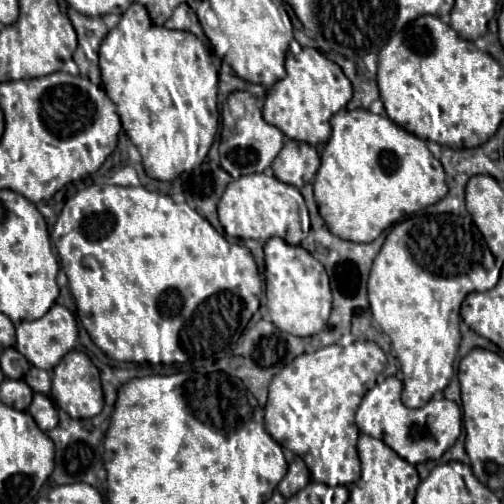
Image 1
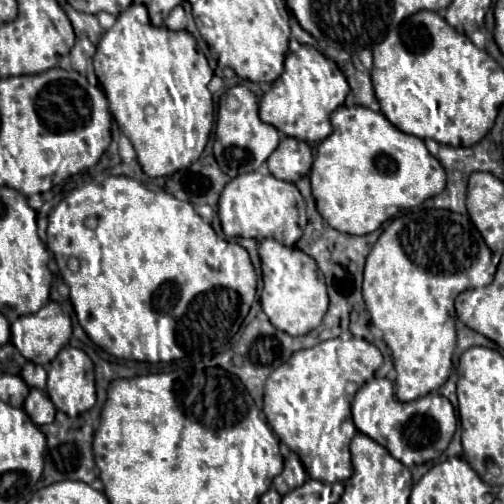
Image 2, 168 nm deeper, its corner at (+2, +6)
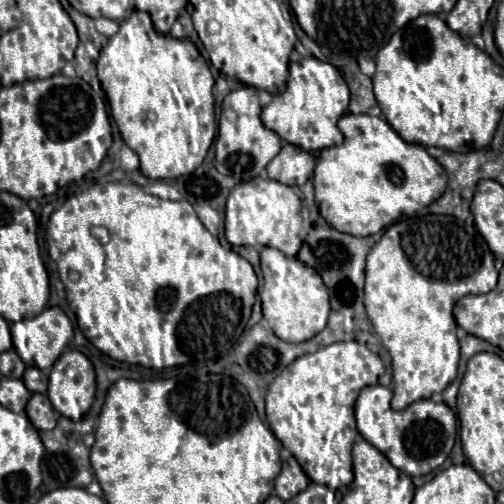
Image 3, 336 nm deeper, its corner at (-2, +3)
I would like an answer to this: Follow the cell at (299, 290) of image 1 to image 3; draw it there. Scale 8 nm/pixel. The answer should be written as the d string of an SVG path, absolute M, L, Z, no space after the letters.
M262 248L260 264L264 276L264 290L260 294L262 310L272 332L276 332L280 340L304 342L316 336L320 330L324 330L330 314L330 302L328 288L322 282L320 274L314 268L300 262L298 258L284 256L276 248Z

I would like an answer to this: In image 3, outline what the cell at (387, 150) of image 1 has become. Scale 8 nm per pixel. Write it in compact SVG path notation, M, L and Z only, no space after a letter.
M348 112L338 120L338 128L344 134L344 142L320 152L312 179L320 214L338 232L350 236L376 234L382 228L398 222L402 216L412 216L414 212L430 206L444 194L448 182L444 168L426 152L424 146L404 142L384 118Z

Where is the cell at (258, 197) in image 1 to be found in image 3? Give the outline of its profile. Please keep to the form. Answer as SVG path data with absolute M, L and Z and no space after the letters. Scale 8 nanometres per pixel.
M260 177L240 182L226 202L226 240L232 246L272 246L286 256L296 256L314 223L316 214L302 213L298 186Z

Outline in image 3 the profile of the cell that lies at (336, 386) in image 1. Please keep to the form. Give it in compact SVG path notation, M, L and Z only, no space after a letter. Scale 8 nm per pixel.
M328 322L326 328L312 339L312 352L296 358L276 380L270 384L266 394L266 420L274 432L274 436L288 448L298 464L304 468L310 480L324 484L332 490L340 486L348 486L352 482L352 444L358 436L356 420L354 420L354 402L358 392L364 386L374 386L378 382L380 374L384 374L382 360L366 348L366 344L360 342L346 342L349 340L338 340L338 342L326 342Z

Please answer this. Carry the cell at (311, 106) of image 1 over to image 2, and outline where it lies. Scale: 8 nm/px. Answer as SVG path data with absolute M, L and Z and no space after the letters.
M302 45L298 53L288 53L284 61L284 73L272 83L272 87L262 95L260 119L274 125L288 137L316 143L332 133L330 113L344 105L350 87L338 65L324 57L318 49Z

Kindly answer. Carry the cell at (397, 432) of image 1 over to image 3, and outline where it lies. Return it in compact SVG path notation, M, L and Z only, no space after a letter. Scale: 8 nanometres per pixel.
M366 386L360 390L356 400L356 424L358 432L366 442L376 446L388 460L408 472L410 476L420 476L436 470L448 458L456 440L456 416L444 402L418 400L406 410L394 412L390 408L392 390L386 386Z

